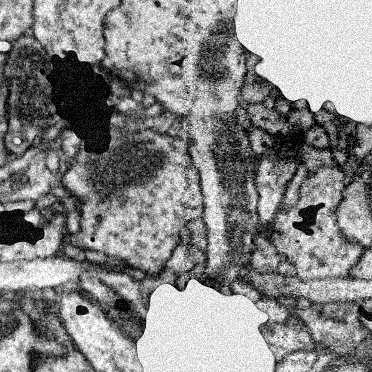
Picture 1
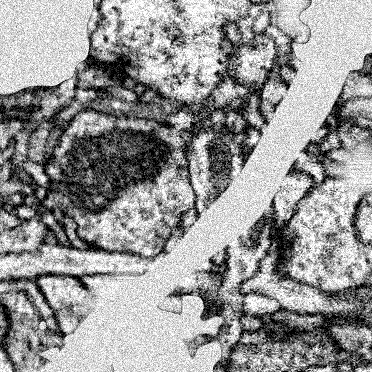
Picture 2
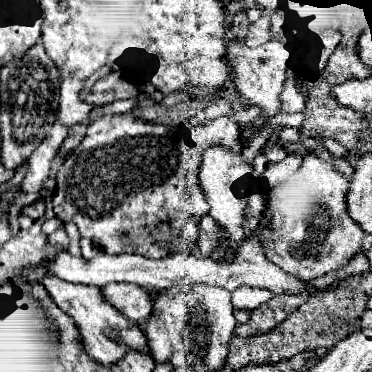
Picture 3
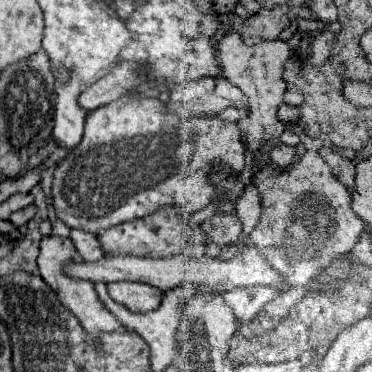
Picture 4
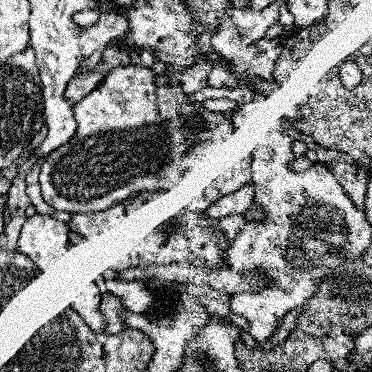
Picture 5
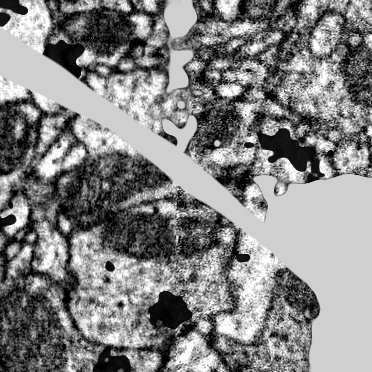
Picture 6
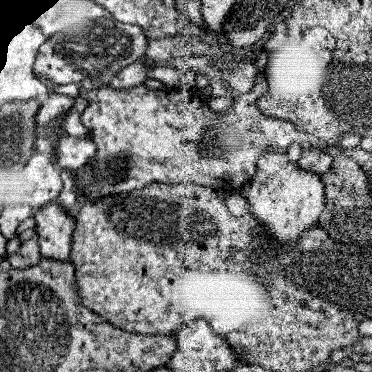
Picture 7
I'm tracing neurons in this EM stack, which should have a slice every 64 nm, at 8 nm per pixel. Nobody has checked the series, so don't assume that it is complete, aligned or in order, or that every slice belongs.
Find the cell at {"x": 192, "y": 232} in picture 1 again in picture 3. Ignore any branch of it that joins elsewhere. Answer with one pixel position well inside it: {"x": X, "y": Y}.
{"x": 209, "y": 236}

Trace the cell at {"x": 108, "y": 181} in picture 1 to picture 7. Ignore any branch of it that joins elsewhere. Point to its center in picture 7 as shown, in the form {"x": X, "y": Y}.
{"x": 163, "y": 136}

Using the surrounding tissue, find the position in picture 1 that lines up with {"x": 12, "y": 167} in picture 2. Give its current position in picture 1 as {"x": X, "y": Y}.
{"x": 26, "y": 178}

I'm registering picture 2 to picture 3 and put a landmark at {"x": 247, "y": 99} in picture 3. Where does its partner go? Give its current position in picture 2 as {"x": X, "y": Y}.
{"x": 237, "y": 90}

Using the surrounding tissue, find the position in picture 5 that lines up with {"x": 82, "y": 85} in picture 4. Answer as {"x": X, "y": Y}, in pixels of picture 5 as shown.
{"x": 73, "y": 75}

